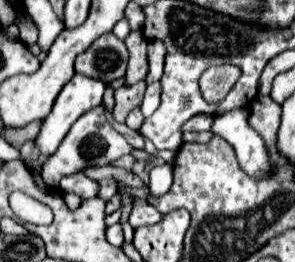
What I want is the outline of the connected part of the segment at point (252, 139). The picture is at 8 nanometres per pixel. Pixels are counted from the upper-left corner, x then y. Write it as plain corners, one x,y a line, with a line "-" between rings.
236,109
218,115
214,117
212,133
230,141
230,145
236,149
240,167
248,175
258,177
270,173
270,161
266,155
264,141
260,139
260,135
256,135
256,131
248,127
248,115
250,115
248,109

